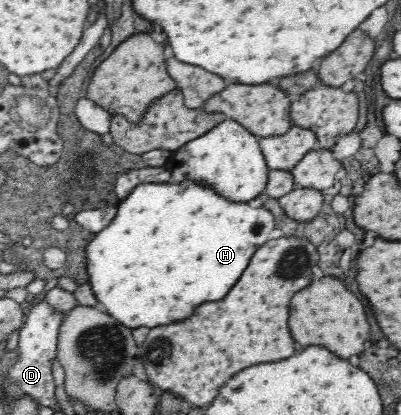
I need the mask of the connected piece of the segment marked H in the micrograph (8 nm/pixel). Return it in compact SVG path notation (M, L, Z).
M184 182L181 184L168 183L143 183L133 189L128 198L120 201L117 205L117 214L114 219L102 231L91 235L85 251L85 266L87 283L92 288L92 294L96 301L104 307L105 312L118 320L120 324L132 329L138 327L158 327L173 324L174 322L185 322L195 312L194 307L204 301L220 301L240 279L242 271L248 267L254 253L258 251L270 239L270 232L275 228L274 216L268 209L252 208L248 202L241 204L230 202L219 197L212 189L202 184Z

